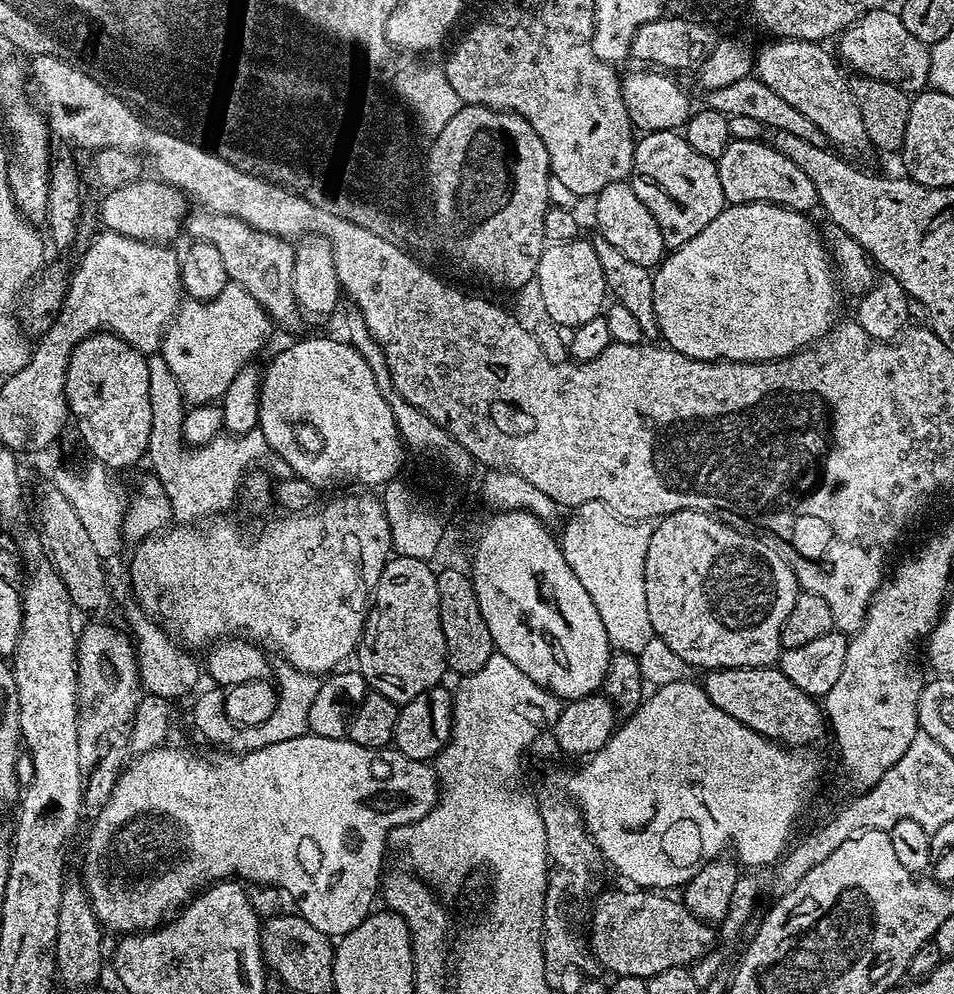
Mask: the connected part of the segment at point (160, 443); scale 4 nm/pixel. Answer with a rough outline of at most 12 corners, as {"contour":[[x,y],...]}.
{"contour":[[160,354],[148,359],[146,458],[173,519],[221,515],[245,476],[294,477],[259,427],[184,442],[186,406]]}

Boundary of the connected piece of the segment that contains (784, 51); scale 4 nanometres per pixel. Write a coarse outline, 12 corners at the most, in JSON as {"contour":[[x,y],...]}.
{"contour":[[773,39],[754,75],[841,153],[869,147],[837,57]]}

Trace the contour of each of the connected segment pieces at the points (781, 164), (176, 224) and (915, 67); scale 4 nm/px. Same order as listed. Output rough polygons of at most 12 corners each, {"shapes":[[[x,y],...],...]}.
{"shapes":[[[729,139],[729,205],[817,207],[814,182],[771,143]],[[159,178],[103,193],[107,231],[161,245],[189,197]],[[875,8],[838,37],[853,73],[919,94],[930,48]]]}

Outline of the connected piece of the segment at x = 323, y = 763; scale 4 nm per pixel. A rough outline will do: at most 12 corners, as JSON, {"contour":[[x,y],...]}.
{"contour":[[305,734],[123,769],[84,848],[105,929],[209,884],[373,911],[431,763]]}

